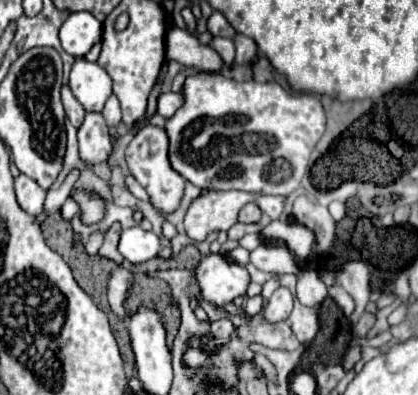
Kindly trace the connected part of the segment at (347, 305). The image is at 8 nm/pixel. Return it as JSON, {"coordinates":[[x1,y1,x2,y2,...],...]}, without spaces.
{"coordinates":[[335,284,333,288,329,288,329,294,331,294,331,298,339,304,339,308,349,316,349,314,353,314,353,310,355,310,355,302,353,302,353,298,339,286,339,284]]}

